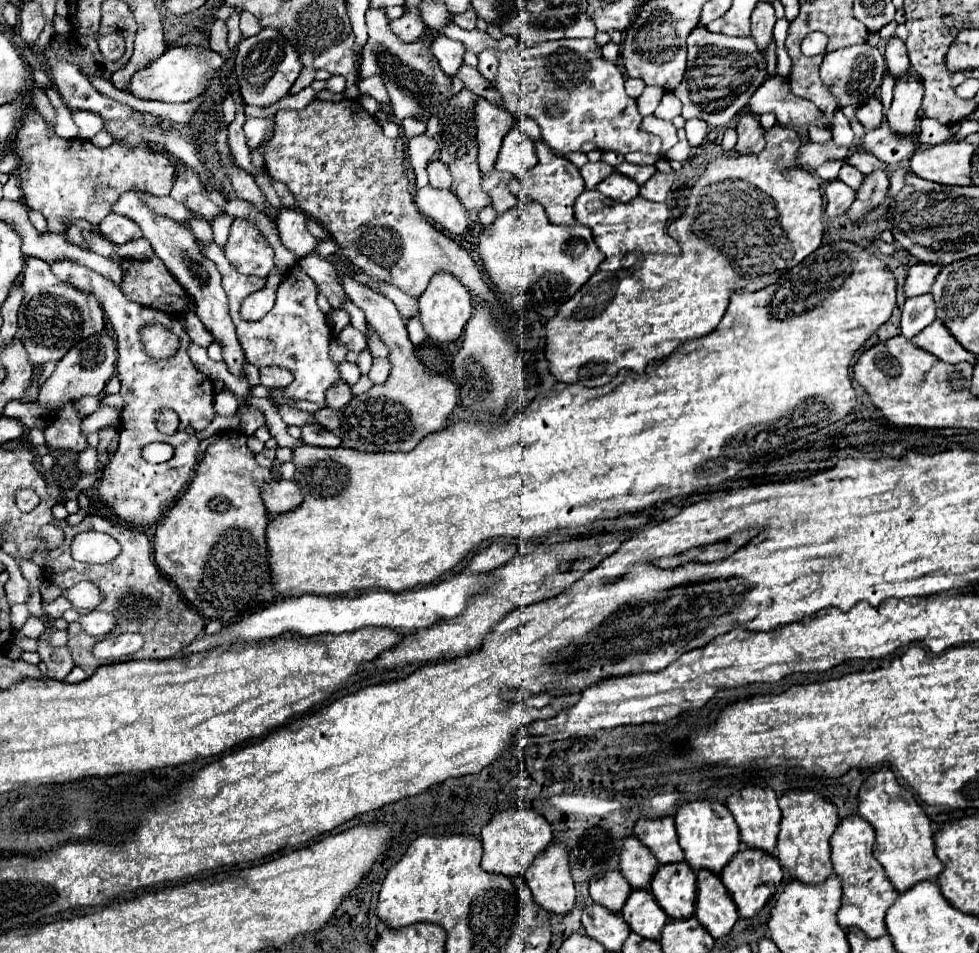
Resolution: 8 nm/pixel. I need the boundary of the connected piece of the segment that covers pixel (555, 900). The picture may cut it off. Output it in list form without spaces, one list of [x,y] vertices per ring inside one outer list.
[[[552,842],[530,862],[524,874],[534,900],[552,914],[568,914],[574,908],[576,892],[568,854],[570,850],[566,844]]]

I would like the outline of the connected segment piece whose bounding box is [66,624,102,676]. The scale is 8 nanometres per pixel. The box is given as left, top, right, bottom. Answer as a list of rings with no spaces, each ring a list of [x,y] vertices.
[[[70,624],[66,632],[68,632],[68,648],[72,652],[74,664],[80,666],[90,676],[102,664],[102,660],[94,658],[90,652],[90,648],[94,646],[94,636],[84,634],[80,624]]]

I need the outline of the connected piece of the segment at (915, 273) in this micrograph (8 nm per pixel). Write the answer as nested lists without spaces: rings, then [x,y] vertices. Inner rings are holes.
[[[914,264],[908,270],[908,278],[906,278],[906,286],[904,286],[906,296],[912,298],[912,296],[928,294],[930,286],[934,284],[940,270],[942,270],[940,264]]]

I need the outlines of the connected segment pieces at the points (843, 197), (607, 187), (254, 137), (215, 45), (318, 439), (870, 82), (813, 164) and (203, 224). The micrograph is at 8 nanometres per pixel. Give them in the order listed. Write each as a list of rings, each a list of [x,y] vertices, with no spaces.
[[[832,180],[826,186],[826,216],[834,218],[844,214],[856,198],[856,192],[842,180]]]
[[[612,172],[610,178],[602,180],[596,188],[604,196],[608,196],[612,200],[618,200],[618,202],[630,202],[632,198],[638,196],[638,190],[640,190],[640,186],[632,178],[628,178],[624,174],[618,174],[618,172]]]
[[[248,118],[246,124],[244,124],[248,148],[250,150],[258,148],[262,144],[262,138],[266,136],[268,130],[270,130],[270,120],[266,120],[266,118]]]
[[[216,20],[212,24],[212,30],[210,30],[210,48],[214,52],[218,52],[222,58],[230,58],[232,56],[232,50],[228,48],[228,42],[226,42],[226,36],[228,36],[226,22]]]
[[[310,420],[310,422],[306,422],[306,424],[302,426],[302,442],[304,442],[304,444],[312,444],[312,446],[336,448],[336,446],[340,444],[340,438]]]
[[[868,42],[826,54],[822,68],[820,68],[820,78],[830,86],[830,90],[838,98],[838,106],[842,108],[842,112],[848,118],[852,118],[856,114],[858,106],[862,106],[862,102],[866,98],[870,98],[878,92],[884,74],[886,74],[884,56],[880,54],[880,50],[876,46],[870,46]]]
[[[828,140],[824,144],[814,144],[814,142],[806,142],[798,148],[798,166],[812,170],[818,168],[822,162],[826,162],[828,158],[840,158],[846,160],[850,154],[850,148],[846,146],[838,146],[834,140]]]
[[[198,216],[190,218],[188,228],[194,232],[194,236],[196,236],[200,242],[204,242],[204,244],[212,242],[212,228],[210,228],[210,222],[208,222],[206,218],[198,218]]]

